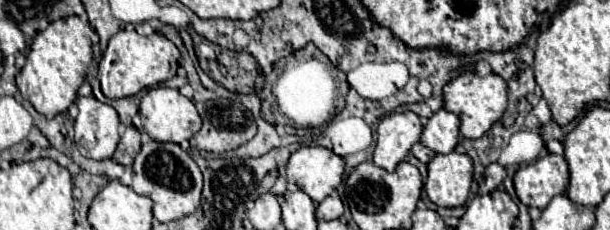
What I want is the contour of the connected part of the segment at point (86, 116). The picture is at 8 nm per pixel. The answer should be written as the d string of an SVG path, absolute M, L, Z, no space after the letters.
M78 97L76 105L80 111L74 121L74 141L78 151L88 159L110 159L120 141L120 119L116 109L106 103L100 103L96 97Z

